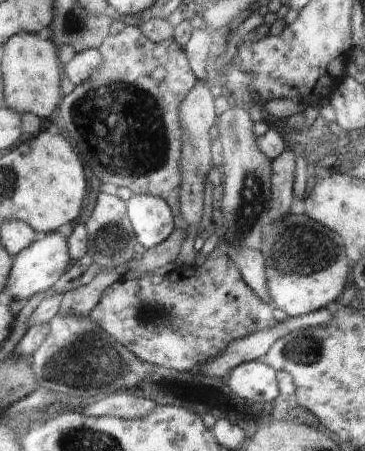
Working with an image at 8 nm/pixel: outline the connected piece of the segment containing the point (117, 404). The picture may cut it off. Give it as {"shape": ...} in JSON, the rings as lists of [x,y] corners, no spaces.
{"shape":[[[114,393],[98,399],[84,409],[86,415],[114,415],[122,419],[140,419],[152,413],[158,404],[150,399],[140,399],[128,393]]]}

